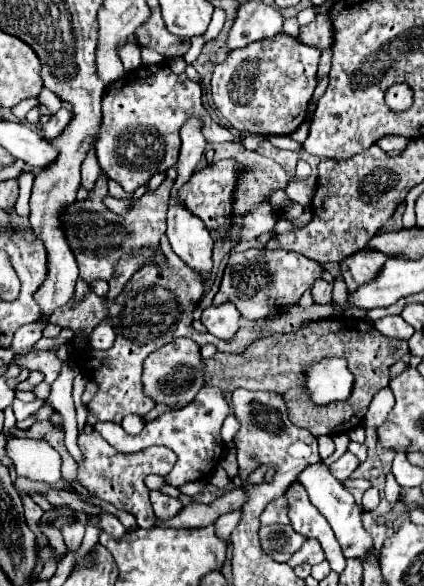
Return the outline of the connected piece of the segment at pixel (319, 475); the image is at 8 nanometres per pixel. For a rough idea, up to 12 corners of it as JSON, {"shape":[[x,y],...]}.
{"shape":[[323,462],[297,478],[345,558],[367,556],[361,508]]}

